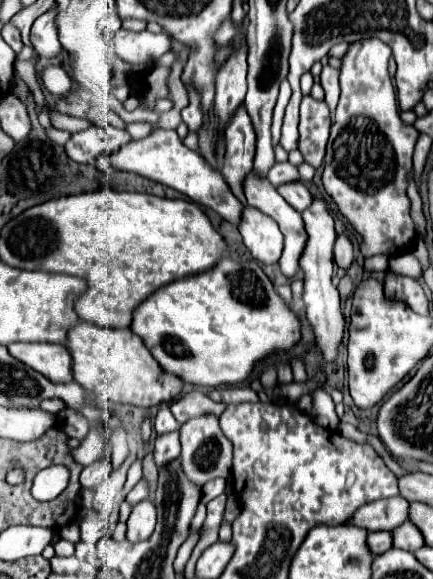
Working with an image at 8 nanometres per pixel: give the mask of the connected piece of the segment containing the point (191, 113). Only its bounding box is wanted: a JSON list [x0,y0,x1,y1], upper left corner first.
[181,88,203,132]

